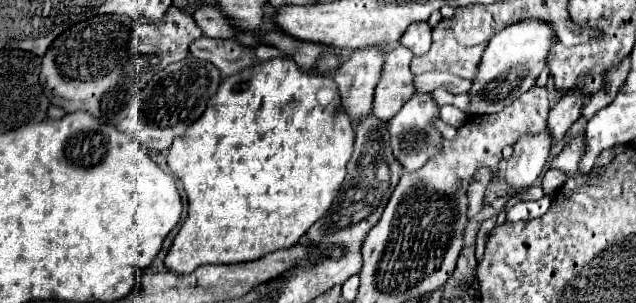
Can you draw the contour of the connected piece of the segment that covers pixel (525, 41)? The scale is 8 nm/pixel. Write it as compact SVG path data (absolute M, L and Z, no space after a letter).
M520 20L504 30L500 30L488 44L480 72L472 82L472 102L470 102L470 116L474 114L494 114L508 104L512 104L520 94L530 90L540 76L542 68L546 66L548 52L552 44L558 40L554 28L546 20Z

